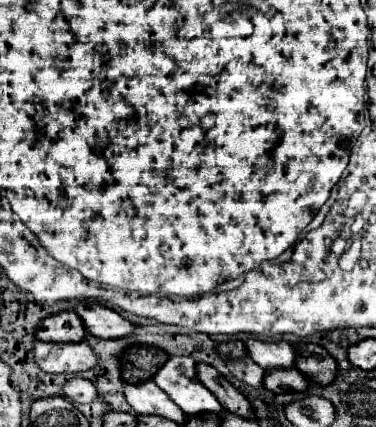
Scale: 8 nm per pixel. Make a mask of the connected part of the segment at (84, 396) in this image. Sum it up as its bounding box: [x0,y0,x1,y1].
[63,377,99,403]

